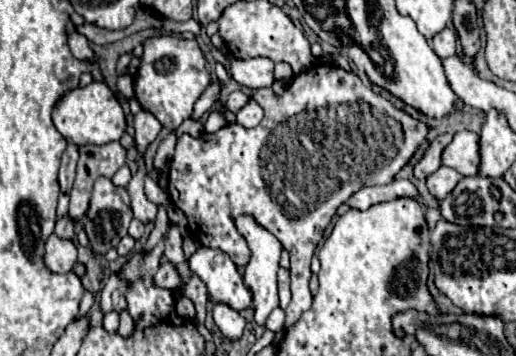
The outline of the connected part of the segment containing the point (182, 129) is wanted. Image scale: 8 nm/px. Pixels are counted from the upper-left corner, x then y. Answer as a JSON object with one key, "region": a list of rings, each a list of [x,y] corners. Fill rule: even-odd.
{"region":[[[186,119],[178,129],[176,129],[176,135],[180,137],[182,133],[188,133],[188,135],[192,135],[192,137],[198,137],[200,133],[204,131],[204,127],[202,127],[202,123],[198,123],[198,121],[190,121],[190,119]]]}

